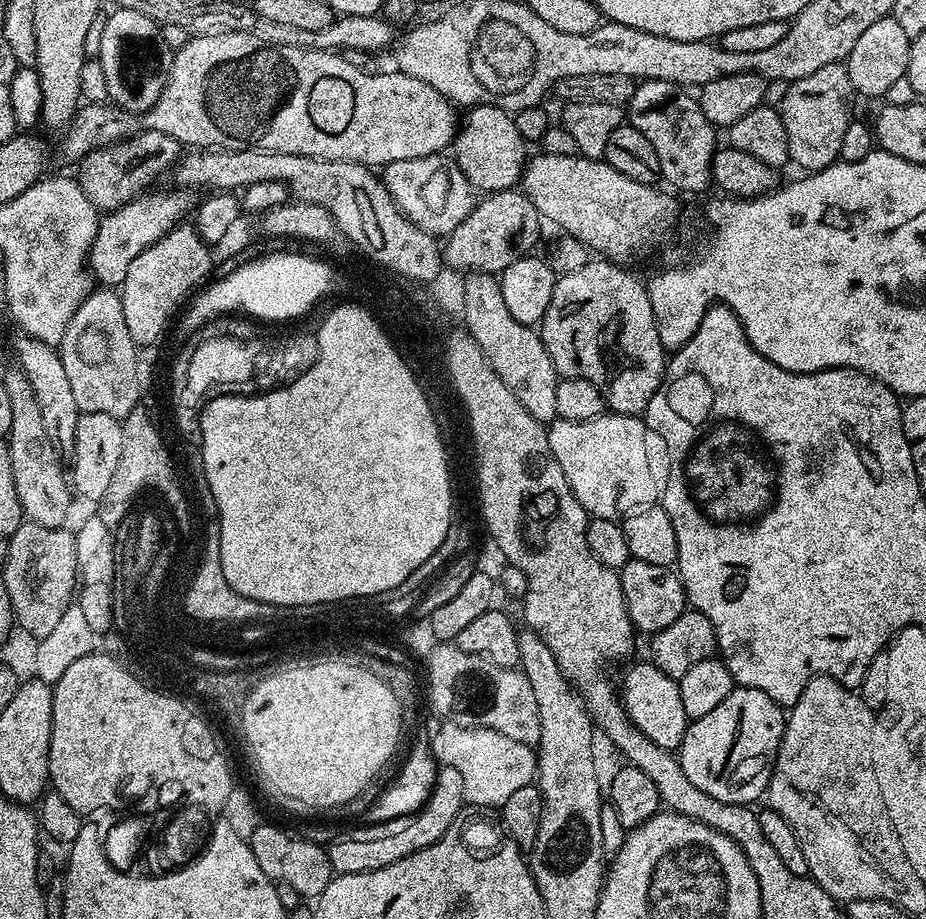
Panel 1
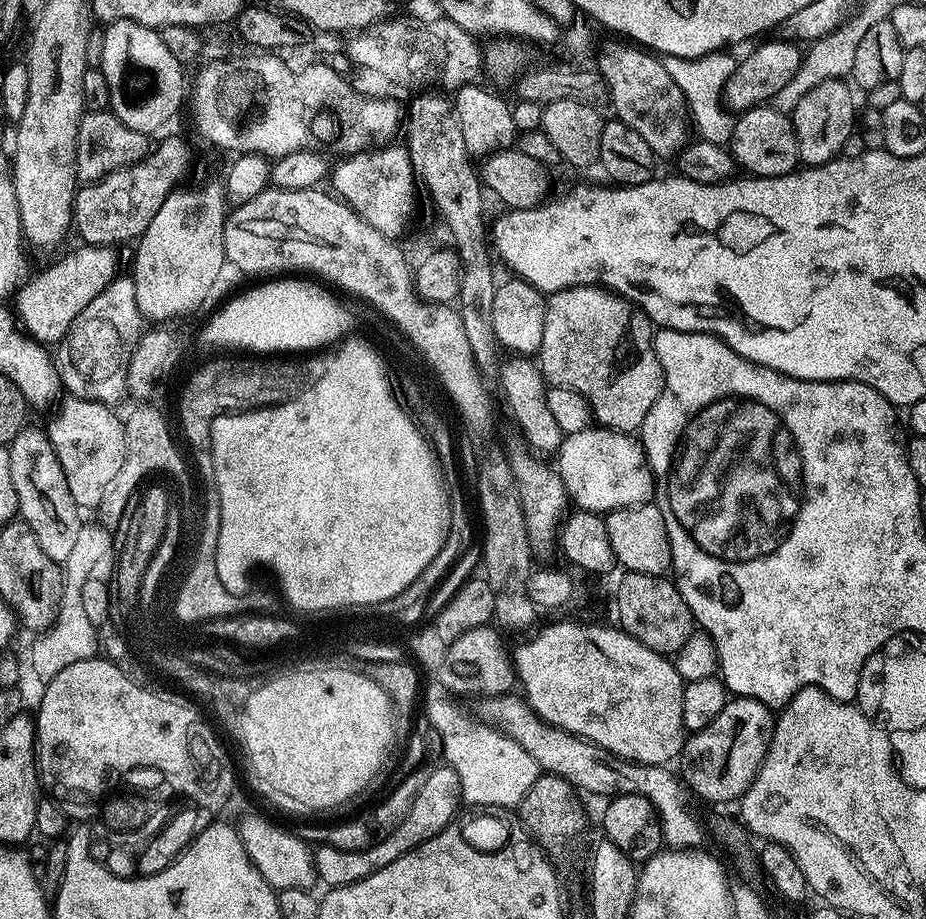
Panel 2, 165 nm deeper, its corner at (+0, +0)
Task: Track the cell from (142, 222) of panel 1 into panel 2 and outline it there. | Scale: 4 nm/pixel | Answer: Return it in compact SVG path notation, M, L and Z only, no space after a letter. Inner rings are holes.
M84 244L75 253L70 253L29 281L27 279L14 296L14 312L23 331L43 346L59 345L74 318L115 279L118 269L112 252L115 251L103 245Z

